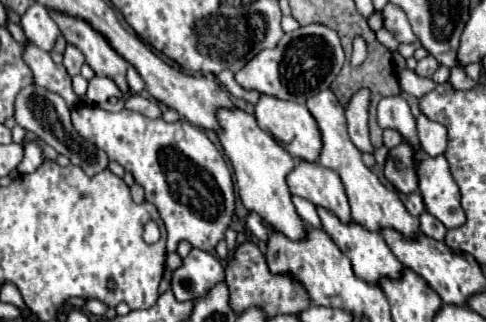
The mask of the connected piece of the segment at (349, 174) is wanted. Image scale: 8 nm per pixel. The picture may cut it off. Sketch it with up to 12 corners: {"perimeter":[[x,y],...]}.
{"perimeter":[[330,89],[306,101],[318,163],[340,175],[352,219],[414,237],[418,219],[364,165]]}

